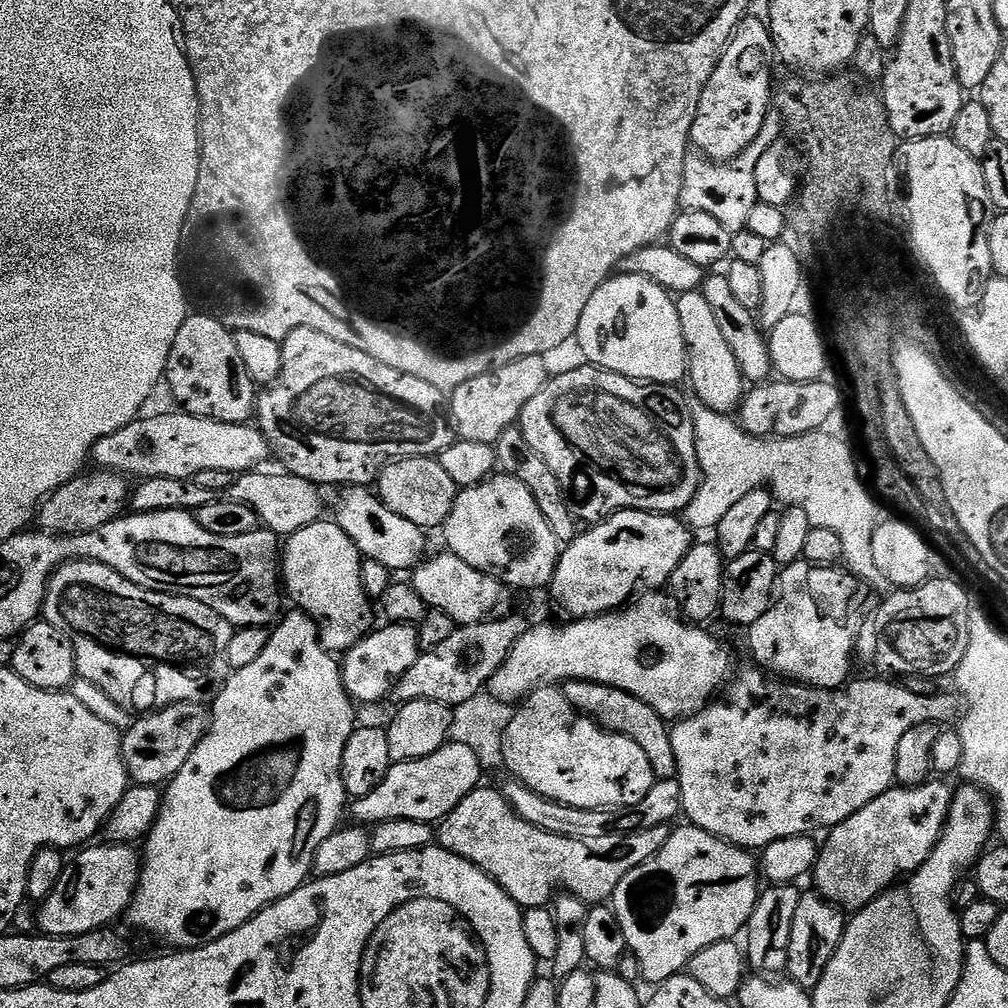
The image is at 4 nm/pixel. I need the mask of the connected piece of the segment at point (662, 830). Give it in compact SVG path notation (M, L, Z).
M481 786L466 794L466 798L439 821L438 844L494 878L521 909L551 905L561 890L582 898L589 906L600 906L611 901L618 882L622 882L634 866L642 866L642 862L662 850L672 831L669 825L662 824L650 826L650 830L624 832L621 836L607 836L595 842L562 838L538 826L530 826L530 822L510 806L503 791L496 789L495 792Z

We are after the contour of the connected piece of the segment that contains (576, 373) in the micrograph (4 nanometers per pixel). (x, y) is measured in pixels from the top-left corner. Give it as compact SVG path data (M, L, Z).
M583 366L584 368L572 368L569 372L564 372L561 376L553 375L548 383L526 402L522 410L518 426L524 431L526 442L538 450L542 462L554 470L554 478L562 486L564 495L568 501L568 509L572 511L577 521L599 522L605 516L610 516L614 512L619 512L625 508L633 508L639 512L663 512L665 514L680 514L694 498L694 494L700 485L700 467L698 466L698 454L696 453L696 443L694 442L694 422L692 421L692 408L684 401L684 396L679 391L679 387L670 384L650 384L638 380L631 380L622 374L614 374L606 371L605 368L595 366Z

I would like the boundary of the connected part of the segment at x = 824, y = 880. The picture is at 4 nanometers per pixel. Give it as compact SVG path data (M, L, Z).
M936 778L929 779L923 784L911 786L893 786L884 792L874 802L862 806L850 818L841 824L835 824L827 833L828 836L818 848L814 877L816 876L815 891L823 896L830 904L848 914L855 914L876 899L882 892L887 892L901 878L919 870L928 861L932 847L944 827L944 818L952 801L953 789L939 784Z

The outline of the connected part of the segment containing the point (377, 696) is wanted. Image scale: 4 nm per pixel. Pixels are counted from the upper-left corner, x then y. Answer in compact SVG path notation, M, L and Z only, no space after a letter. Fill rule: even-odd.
M388 622L383 626L385 628L377 627L363 636L342 656L340 676L344 679L344 689L357 705L376 704L383 696L387 697L390 692L390 681L410 670L410 666L414 666L422 651L420 639L413 625Z

